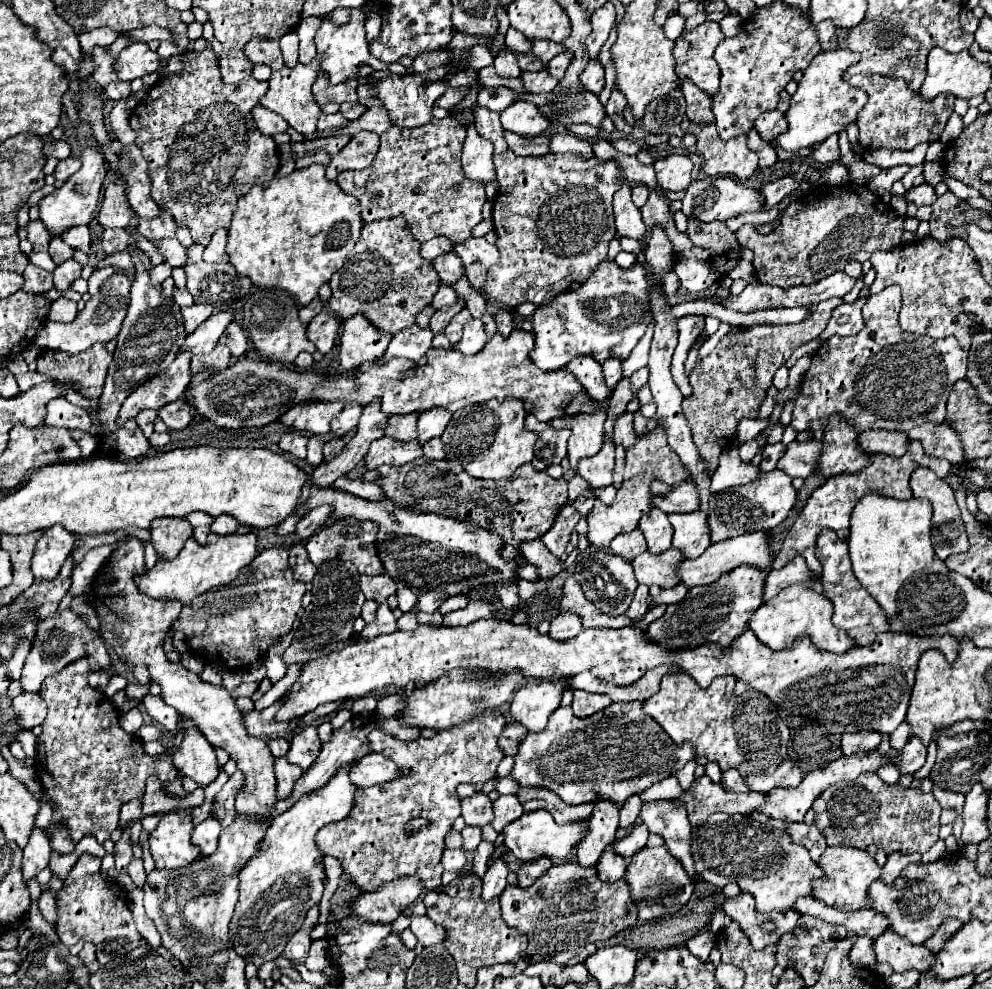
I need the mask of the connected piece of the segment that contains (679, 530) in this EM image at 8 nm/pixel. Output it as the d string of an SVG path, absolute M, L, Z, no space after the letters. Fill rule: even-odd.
M672 513L668 517L674 527L672 547L680 549L686 559L700 557L700 553L704 553L704 549L710 545L710 531L704 513Z

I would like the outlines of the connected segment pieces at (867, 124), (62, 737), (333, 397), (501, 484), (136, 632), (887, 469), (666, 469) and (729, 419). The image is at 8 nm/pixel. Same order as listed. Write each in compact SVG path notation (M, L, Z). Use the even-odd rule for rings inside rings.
M856 75L850 79L852 85L868 91L870 99L858 113L860 135L858 141L866 151L888 149L914 149L918 143L932 143L940 139L948 117L954 111L954 99L948 93L936 95L932 101L924 101L916 91L912 91L904 79L892 79L884 75Z
M82 657L80 661L68 665L66 669L50 675L42 689L40 695L48 703L48 717L42 723L42 733L38 737L38 755L34 769L38 771L40 785L42 789L50 795L50 799L56 803L54 807L54 821L64 819L66 827L70 829L72 841L80 841L84 835L94 835L98 843L104 843L110 839L110 833L118 827L118 815L122 803L128 803L132 799L140 799L144 795L146 779L152 773L158 773L160 781L172 781L178 777L176 767L172 765L170 755L162 757L150 757L144 753L144 745L140 737L128 735L120 725L118 725L118 711L112 705L112 701L106 699L106 695L98 689L92 689L88 685L88 659Z
M512 331L510 337L502 337L500 333L496 333L480 353L474 355L460 355L460 351L456 349L436 349L430 347L426 357L428 363L422 367L416 367L412 361L408 359L392 359L386 361L384 365L372 365L366 371L356 371L356 375L348 377L348 375L330 375L330 373L318 373L318 371L294 371L286 365L272 365L272 361L262 361L262 359L238 359L234 363L230 363L228 369L222 369L220 373L212 373L212 377L208 377L208 381L196 385L196 387L188 387L186 389L186 401L196 407L196 411L200 413L202 419L212 421L216 427L220 429L242 429L242 427L264 427L268 423L278 421L288 409L292 409L292 405L298 403L308 403L308 401L358 401L362 407L366 407L368 403L372 403L374 399L380 399L382 403L382 411L384 415L406 415L406 413L422 413L428 411L432 407L444 407L446 411L454 413L466 405L472 403L484 403L490 399L498 399L504 401L506 397L514 397L524 401L524 407L528 413L532 413L538 421L552 421L554 417L564 415L562 403L564 399L572 397L572 403L568 405L568 413L594 413L596 409L600 409L604 403L596 403L592 401L584 387L576 381L576 377L572 377L572 373L560 369L560 371L552 371L546 373L542 369L538 369L530 359L528 353L534 347L534 335L528 331Z
M420 457L412 461L410 465L402 465L402 467L382 465L374 471L366 471L364 481L378 483L386 491L386 497L396 501L396 505L400 507L416 509L416 513L440 513L444 517L456 517L458 521L472 521L474 525L480 525L482 529L488 529L490 533L498 533L504 541L504 561L510 561L512 557L522 557L520 545L524 541L540 539L554 525L556 513L568 503L566 479L564 477L552 479L548 473L536 471L534 467L518 469L514 477L508 477L504 481L482 481L482 479L474 479L472 475L464 473L464 467L456 461L448 461L448 459L432 461L432 459Z
M126 537L122 547L112 553L110 557L110 571L108 577L114 579L110 583L100 585L100 603L96 601L96 613L102 619L100 635L106 643L110 643L122 661L130 665L148 663L150 677L162 685L162 699L164 703L176 707L180 715L190 717L198 729L206 735L206 739L214 747L222 747L228 755L236 761L236 767L244 773L244 785L236 795L236 813L246 815L252 819L270 819L276 797L276 777L274 777L274 757L266 741L248 735L242 713L236 707L234 697L222 685L222 671L214 665L207 664L200 675L184 669L180 663L170 663L164 655L162 643L172 627L174 619L178 617L182 605L180 601L160 601L148 595L142 595L134 583L134 571L144 573L144 545L136 537Z
M912 441L910 449L906 455L902 457L894 457L894 455L884 455L884 453L876 453L870 457L872 465L868 465L866 469L858 471L858 473L850 473L850 475L836 475L836 477L830 477L822 487L818 487L806 507L802 509L800 517L796 519L796 523L792 525L792 529L788 531L784 543L782 543L782 549L780 553L776 555L774 559L774 569L782 569L784 565L788 565L788 561L792 561L792 557L796 555L802 555L808 563L808 569L812 569L812 573L816 573L816 579L820 579L822 575L822 567L820 567L820 561L816 559L814 555L814 547L816 547L816 539L820 535L822 529L834 529L840 537L848 537L850 533L850 515L852 515L852 509L856 507L856 503L866 495L866 493L878 493L878 495L886 495L886 497L894 497L894 499L910 499L910 487L908 487L908 481L910 481L910 475L916 467L920 465L926 465L930 467L938 477L946 477L946 473L950 471L950 463L944 461L944 459L936 459L932 455L926 455L922 445L918 441Z
M660 425L648 433L638 437L636 445L632 445L632 449L626 451L626 471L624 471L624 483L618 489L614 501L610 505L604 505L600 499L596 499L590 515L588 515L588 539L596 549L608 549L610 541L620 535L620 533L628 533L634 531L638 527L638 521L642 515L648 515L652 505L652 489L650 483L654 479L664 481L670 487L676 487L684 481L688 481L688 471L684 469L680 457L670 449L668 439L664 437L664 429L660 429Z
M828 299L814 305L810 321L802 321L798 325L752 325L744 331L740 331L740 327L732 327L730 333L720 339L716 349L696 363L690 373L692 395L682 401L682 410L690 423L698 453L706 461L710 473L716 471L718 457L736 435L740 419L758 419L758 409L778 367L790 359L794 349L818 337L826 329L832 311L840 303L842 299Z

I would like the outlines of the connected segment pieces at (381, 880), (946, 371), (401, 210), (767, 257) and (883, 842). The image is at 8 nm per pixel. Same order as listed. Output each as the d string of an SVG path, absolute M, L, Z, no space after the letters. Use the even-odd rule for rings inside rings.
M496 711L475 717L464 728L438 731L432 739L418 737L416 741L400 741L374 729L370 733L372 751L390 757L404 773L396 781L358 789L356 805L350 815L318 831L320 851L336 857L348 879L366 893L406 875L422 879L428 891L442 889L444 869L440 857L444 851L444 837L460 815L456 787L460 783L486 783L496 777L496 767L504 757L496 741L504 725L504 715ZM414 817L428 819L428 825L408 835L404 825Z
M890 285L878 295L870 295L864 305L864 327L860 333L850 337L830 337L812 357L812 365L804 375L802 389L808 389L808 395L800 393L792 413L792 427L796 431L820 431L828 425L832 413L840 413L844 419L852 421L856 429L886 429L886 431L910 431L926 421L942 423L946 417L946 401L952 385L966 377L968 353L960 349L956 337L932 339L916 337L900 329L900 287Z
M448 115L444 119L432 119L428 121L428 125L414 129L390 127L380 135L380 139L380 151L370 167L362 171L344 171L336 179L344 193L358 197L362 207L362 221L372 223L402 215L406 217L414 239L418 239L420 243L434 239L438 235L448 237L454 245L466 241L470 237L472 227L482 221L482 205L486 203L484 185L480 185L480 181L468 181L468 177L464 177L462 171L460 155L462 143L466 139L466 129L458 121L452 121L452 117Z
M848 183L840 187L818 185L818 189L812 189L810 193L802 195L800 201L790 203L780 225L772 233L760 235L756 233L754 227L742 225L736 231L736 239L742 247L748 247L754 251L752 265L754 265L758 281L778 285L782 289L790 289L798 285L810 285L832 273L844 271L844 267L852 261L864 263L870 259L874 251L894 249L896 245L900 245L900 239L904 233L904 219L906 215L898 215L892 207L884 205L882 197L874 195L866 185L856 185L856 183Z
M862 773L854 781L846 781L840 785L828 787L812 805L816 819L814 825L824 833L830 847L858 847L866 849L870 843L876 843L886 853L900 851L904 855L912 853L926 853L936 841L938 841L938 829L940 829L940 803L932 793L924 793L916 787L900 787L900 785L886 785L876 773Z

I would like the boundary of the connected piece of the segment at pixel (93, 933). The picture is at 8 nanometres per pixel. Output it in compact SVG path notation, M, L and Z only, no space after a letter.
M80 855L78 863L72 867L68 879L64 881L64 887L56 893L56 907L58 907L58 925L56 933L60 941L70 947L78 941L90 941L96 947L96 959L100 965L112 961L114 957L120 957L146 941L136 929L136 923L132 919L132 911L126 905L126 891L114 883L104 881L100 875L100 857L94 855Z

